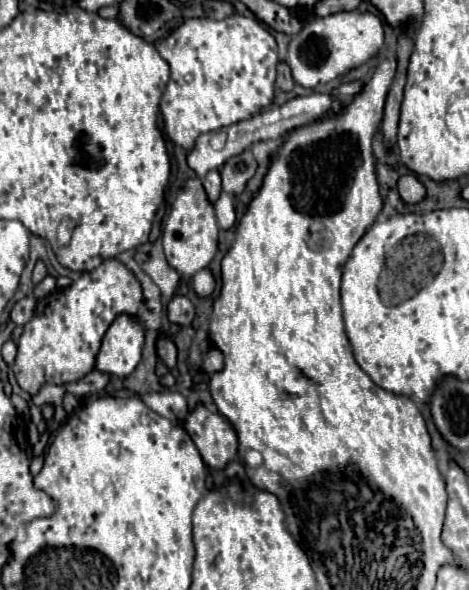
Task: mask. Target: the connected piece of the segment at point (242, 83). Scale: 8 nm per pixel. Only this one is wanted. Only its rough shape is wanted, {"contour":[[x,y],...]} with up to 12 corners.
{"contour":[[191,18],[157,42],[165,132],[273,100],[277,42],[253,18]]}

